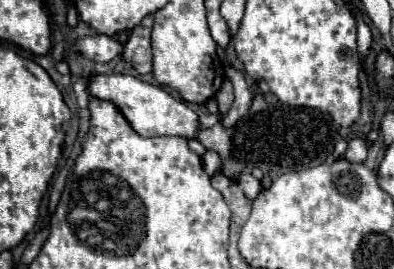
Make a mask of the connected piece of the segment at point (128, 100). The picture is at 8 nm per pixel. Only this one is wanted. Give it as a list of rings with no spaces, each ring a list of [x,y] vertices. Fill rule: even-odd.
[[[92,75],[88,93],[112,101],[128,119],[128,123],[134,127],[134,131],[142,137],[156,137],[156,135],[180,135],[180,137],[194,137],[198,129],[198,115],[186,107],[186,103],[176,101],[172,95],[168,95],[164,89],[142,83],[140,79],[132,75]]]

